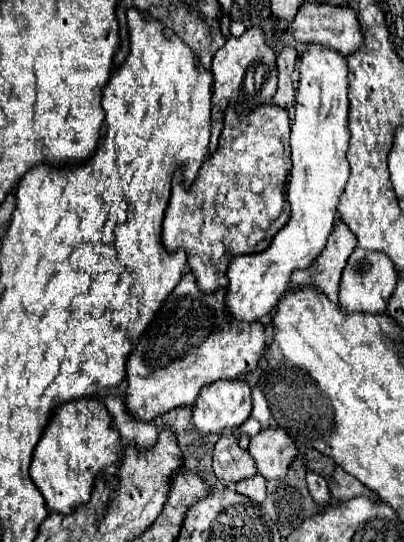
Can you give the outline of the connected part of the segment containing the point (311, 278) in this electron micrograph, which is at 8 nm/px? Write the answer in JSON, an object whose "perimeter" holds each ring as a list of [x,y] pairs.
{"perimeter":[[[337,222],[327,240],[327,246],[315,258],[315,262],[309,268],[295,270],[291,274],[291,288],[295,290],[305,286],[315,286],[321,292],[325,292],[331,302],[337,302],[341,272],[355,246],[357,246],[355,234],[351,234],[351,230],[347,230],[343,222]]]}

